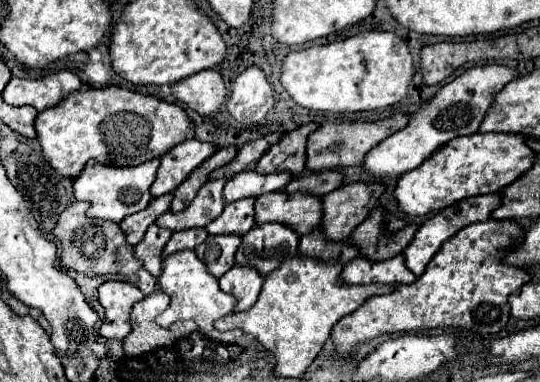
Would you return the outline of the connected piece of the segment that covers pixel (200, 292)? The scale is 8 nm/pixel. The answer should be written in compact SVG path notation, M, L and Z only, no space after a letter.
M180 250L180 252L168 256L164 260L164 270L162 270L162 276L158 278L158 282L160 282L160 288L172 298L170 306L156 318L156 322L162 328L168 328L170 324L174 324L178 320L194 320L202 334L206 334L208 338L214 338L218 342L226 342L226 344L232 344L238 336L244 334L240 330L220 332L214 328L214 320L218 320L234 310L236 298L232 294L226 294L220 290L218 280L204 268L204 264L198 260L194 250Z

